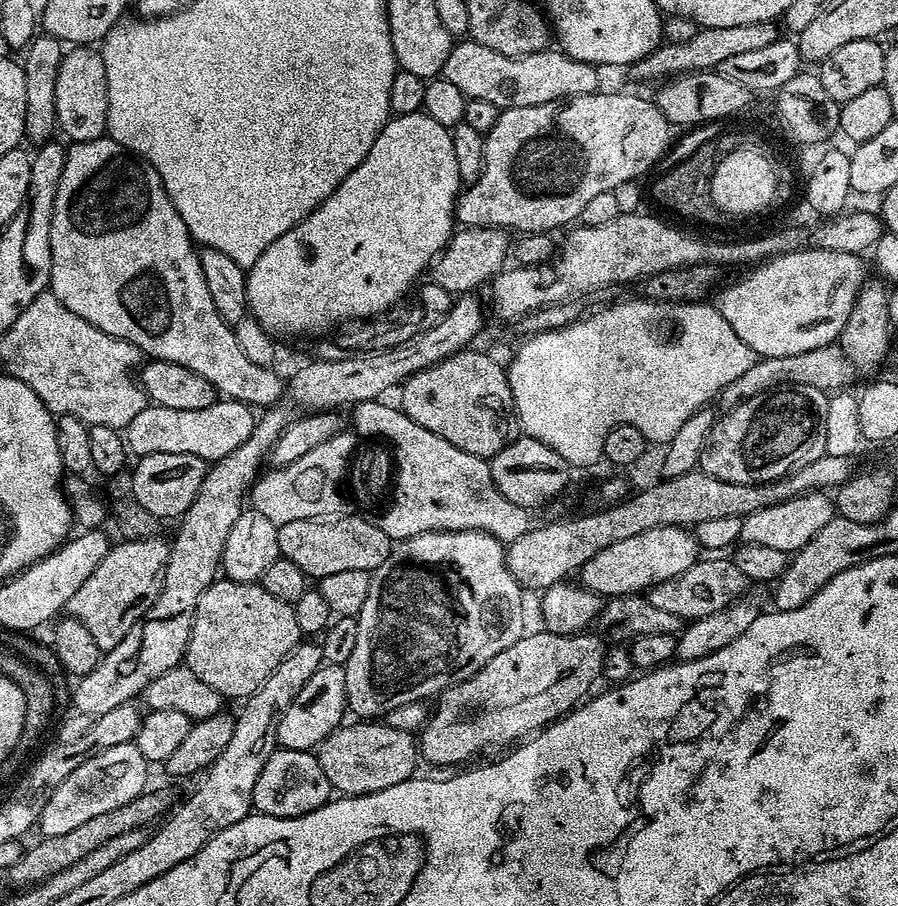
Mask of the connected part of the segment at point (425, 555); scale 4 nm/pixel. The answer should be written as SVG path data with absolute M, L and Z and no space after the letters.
M427 532L412 536L409 540L401 540L393 547L386 562L382 562L382 566L378 566L375 572L371 573L371 577L370 595L366 597L366 603L362 605L362 610L356 617L358 639L354 645L354 654L350 654L350 658L343 664L346 674L347 711L351 715L352 712L356 715L353 717L384 718L387 717L390 710L398 710L398 706L406 706L406 702L427 701L428 696L439 697L445 688L450 688L470 678L475 672L482 670L482 666L486 666L486 662L490 662L494 654L502 654L506 646L514 646L514 642L518 642L526 635L526 627L524 628L525 593L520 583L514 578L514 574L510 574L505 545L485 532Z

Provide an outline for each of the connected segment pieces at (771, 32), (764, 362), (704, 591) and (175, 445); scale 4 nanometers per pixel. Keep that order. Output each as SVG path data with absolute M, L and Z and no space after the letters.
M776 20L750 22L746 26L700 28L688 42L661 43L660 47L646 54L646 58L627 65L626 72L636 80L663 81L665 78L674 78L689 72L716 70L722 62L726 62L726 58L770 46L770 42L781 39L781 36L782 28Z
M839 343L827 344L818 350L806 350L802 354L786 354L785 356L765 356L758 358L754 362L754 366L750 366L750 370L746 370L746 374L742 374L742 378L734 378L734 382L730 382L730 386L726 386L720 391L718 404L721 404L721 409L727 410L738 406L742 402L746 402L750 398L754 398L763 392L771 392L774 388L783 388L789 384L797 384L798 386L814 386L818 390L831 393L833 390L843 389L851 382L852 376L848 373L850 369L850 361L844 355L844 349Z
M708 558L712 560L697 559L690 570L682 570L674 578L666 582L658 582L648 589L646 597L650 605L658 606L659 609L666 610L667 613L678 614L686 622L701 620L726 606L730 606L735 600L741 599L745 595L744 587L749 587L749 580L734 566L730 558L716 560L720 558Z
M217 398L203 410L170 410L170 406L149 403L142 414L129 422L126 443L129 453L136 458L150 454L194 454L194 458L215 462L226 458L230 450L238 450L250 438L257 419L257 413L241 400Z

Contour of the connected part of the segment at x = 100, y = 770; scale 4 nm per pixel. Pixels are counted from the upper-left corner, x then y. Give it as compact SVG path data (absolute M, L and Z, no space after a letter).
M135 743L110 746L110 750L102 750L102 754L90 757L66 778L66 782L62 782L62 786L58 786L58 790L54 790L54 794L50 794L40 815L39 835L67 834L80 823L123 806L130 798L138 798L149 787L148 768L149 761L136 749Z

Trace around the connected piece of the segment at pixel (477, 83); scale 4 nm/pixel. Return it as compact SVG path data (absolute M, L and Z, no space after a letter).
M464 38L453 43L442 76L454 82L454 86L458 86L458 90L462 90L469 100L494 102L494 106L503 110L518 106L542 106L555 100L565 101L569 96L585 96L601 91L600 72L597 65L578 62L559 50L507 56L498 54L498 50L490 50L490 46L482 46L476 40Z

